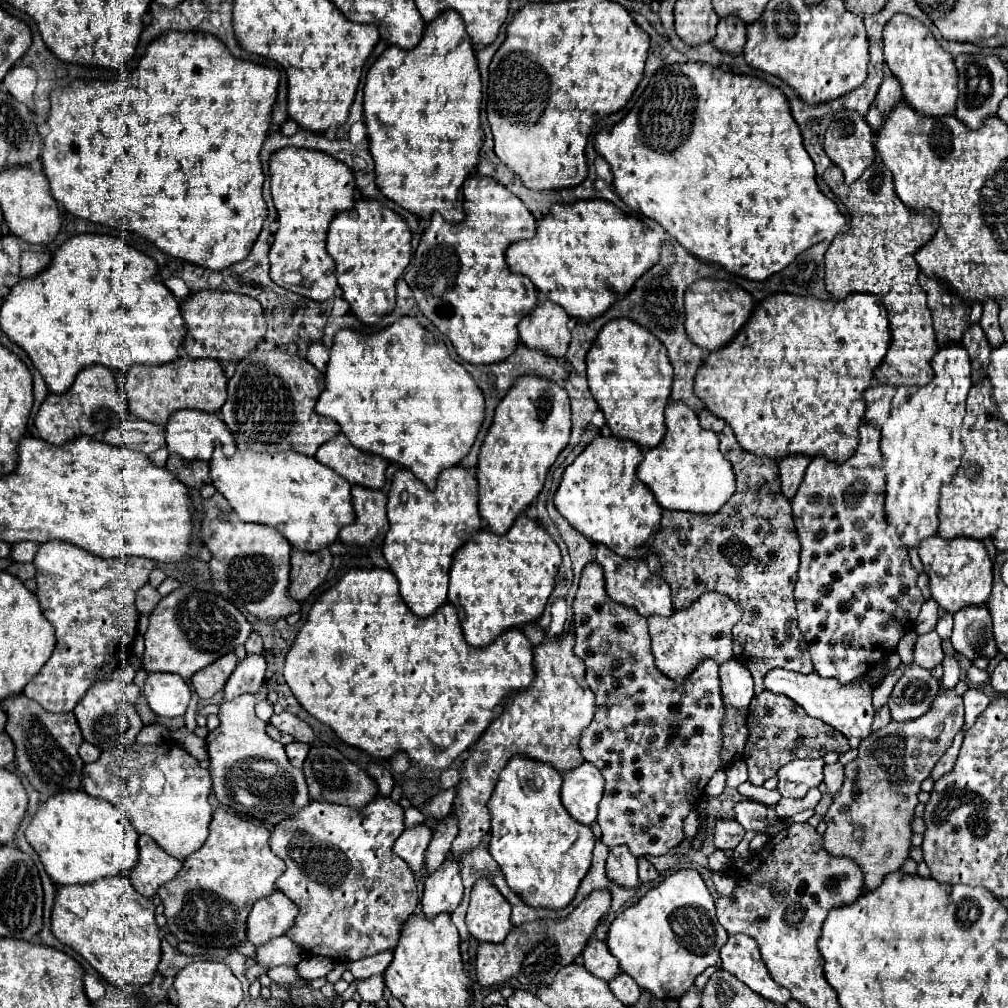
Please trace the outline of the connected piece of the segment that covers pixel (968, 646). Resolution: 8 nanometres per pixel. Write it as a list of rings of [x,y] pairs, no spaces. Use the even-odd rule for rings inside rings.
[[[967,605],[955,613],[955,627],[951,635],[955,651],[973,659],[975,655],[995,657],[997,647],[991,631],[991,615],[985,605]]]

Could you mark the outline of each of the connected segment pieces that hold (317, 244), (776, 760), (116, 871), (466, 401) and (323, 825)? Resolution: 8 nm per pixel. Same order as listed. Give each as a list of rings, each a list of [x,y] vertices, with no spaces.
[[[281,149],[269,159],[271,195],[279,217],[279,229],[269,251],[271,279],[303,297],[327,301],[335,297],[337,277],[335,261],[325,249],[327,227],[337,211],[353,207],[355,179],[353,171],[339,159],[307,149]]]
[[[763,691],[763,695],[755,695],[747,715],[749,739],[743,751],[743,759],[747,763],[749,781],[753,785],[763,785],[769,777],[775,777],[775,771],[793,759],[819,759],[829,751],[845,753],[849,751],[847,737],[823,723],[821,719],[809,717],[793,699],[783,695],[773,695]]]
[[[83,789],[61,791],[41,801],[25,829],[25,839],[39,855],[47,875],[61,885],[91,883],[99,877],[123,875],[137,863],[139,833],[131,821],[119,807],[91,797]]]
[[[403,315],[393,325],[375,333],[361,333],[355,329],[337,331],[325,369],[325,389],[317,399],[315,411],[339,423],[341,431],[355,447],[401,463],[433,489],[437,475],[457,465],[471,449],[483,423],[485,399],[471,375],[449,357],[445,343],[435,341],[415,317]]]
[[[381,795],[371,799],[371,803],[363,809],[311,801],[299,813],[277,823],[269,845],[271,851],[287,865],[285,873],[277,879],[277,889],[299,907],[299,915],[285,935],[305,953],[341,957],[339,961],[343,963],[395,949],[401,923],[413,915],[417,907],[415,875],[411,867],[393,853],[393,843],[403,829],[403,807],[391,801],[391,797]]]

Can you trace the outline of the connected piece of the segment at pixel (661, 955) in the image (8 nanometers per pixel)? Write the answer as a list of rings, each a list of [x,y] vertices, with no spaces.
[[[679,869],[655,885],[639,903],[627,907],[613,919],[607,933],[607,947],[617,957],[621,971],[631,975],[641,989],[653,993],[663,1001],[669,1001],[681,999],[699,973],[719,963],[719,949],[727,937],[727,931],[715,917],[715,901],[709,895],[701,875],[695,869]]]

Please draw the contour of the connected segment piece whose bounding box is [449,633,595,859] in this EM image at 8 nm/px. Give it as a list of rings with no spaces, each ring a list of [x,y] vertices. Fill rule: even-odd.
[[[563,633],[559,637],[545,637],[533,649],[535,677],[531,687],[517,691],[507,699],[503,713],[489,725],[467,757],[461,771],[459,791],[453,801],[453,811],[459,819],[459,835],[453,841],[449,859],[461,859],[467,851],[471,851],[471,847],[477,847],[483,841],[491,821],[487,801],[493,793],[499,771],[513,755],[523,753],[531,759],[545,761],[555,765],[559,773],[577,767],[583,761],[579,737],[593,719],[595,695],[585,681],[585,663],[573,653],[573,647],[575,637],[571,633]]]

